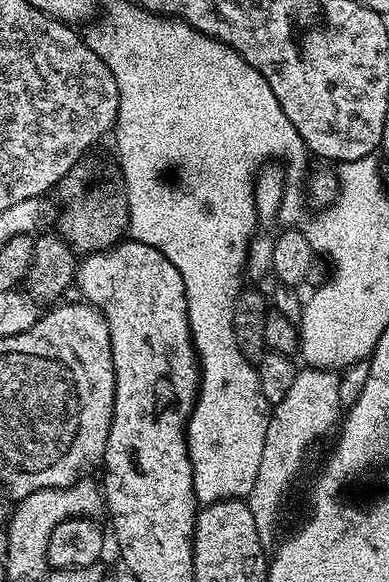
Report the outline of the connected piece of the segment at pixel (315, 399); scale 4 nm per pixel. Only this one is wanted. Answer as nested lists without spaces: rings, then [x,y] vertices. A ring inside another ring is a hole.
[[[309,367],[299,368],[296,379],[292,379],[292,387],[280,403],[276,403],[269,410],[266,419],[266,434],[264,435],[264,452],[260,455],[260,468],[256,471],[256,483],[252,483],[252,491],[248,498],[248,504],[252,511],[252,519],[256,519],[258,533],[263,539],[270,539],[274,533],[274,524],[278,521],[278,508],[282,505],[282,496],[286,488],[294,481],[310,444],[317,437],[322,437],[330,428],[333,430],[339,424],[340,412],[338,408],[342,405],[342,385],[338,382],[339,374],[328,369],[311,369]]]

